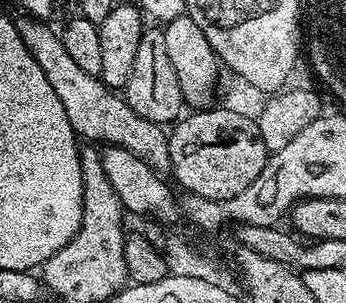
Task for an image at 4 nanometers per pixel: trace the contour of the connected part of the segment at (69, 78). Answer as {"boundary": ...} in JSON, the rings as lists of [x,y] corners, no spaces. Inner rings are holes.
{"boundary":[[[20,16],[17,24],[19,34],[25,47],[37,59],[37,67],[45,71],[45,79],[49,79],[57,99],[61,99],[61,107],[65,107],[65,115],[69,115],[69,123],[73,131],[84,142],[100,143],[104,146],[120,145],[133,155],[137,155],[155,168],[156,173],[163,175],[170,170],[168,134],[164,126],[149,123],[149,119],[141,119],[133,107],[116,90],[110,89],[105,82],[93,75],[85,75],[81,67],[65,51],[65,43],[58,32],[55,33],[42,20]],[[21,18],[21,19],[20,19]],[[84,137],[84,138],[83,138]]]}

